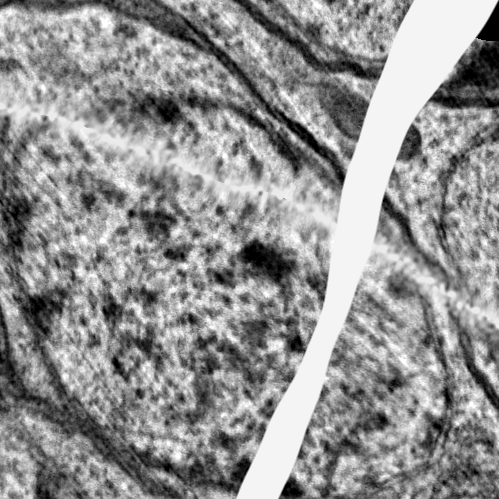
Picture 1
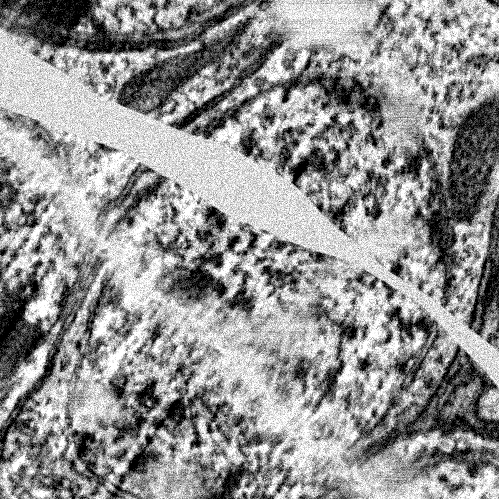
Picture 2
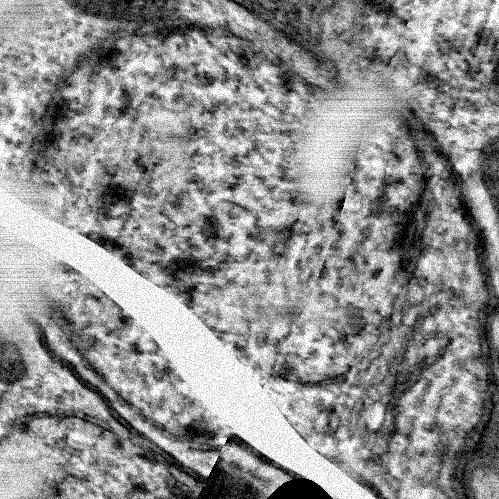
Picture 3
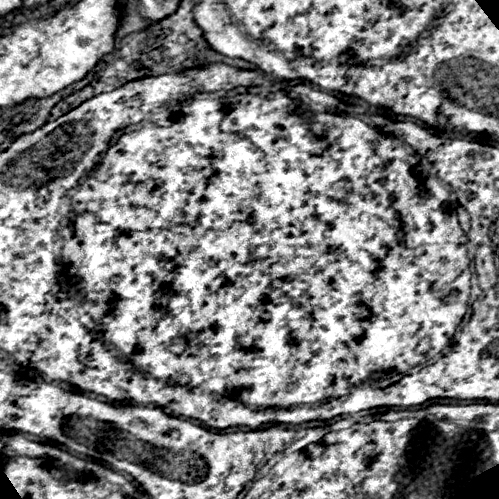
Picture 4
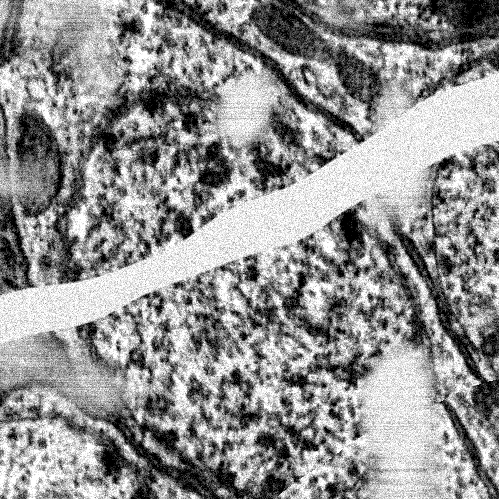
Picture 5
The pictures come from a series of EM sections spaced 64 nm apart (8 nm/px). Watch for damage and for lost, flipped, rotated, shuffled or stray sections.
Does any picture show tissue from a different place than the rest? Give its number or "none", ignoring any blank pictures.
none

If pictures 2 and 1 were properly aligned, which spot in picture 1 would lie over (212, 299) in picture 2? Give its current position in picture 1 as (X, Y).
(237, 275)

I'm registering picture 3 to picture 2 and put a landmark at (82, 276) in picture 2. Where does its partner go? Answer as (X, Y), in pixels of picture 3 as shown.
(130, 438)

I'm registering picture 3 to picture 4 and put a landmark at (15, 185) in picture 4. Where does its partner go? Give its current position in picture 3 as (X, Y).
(81, 2)

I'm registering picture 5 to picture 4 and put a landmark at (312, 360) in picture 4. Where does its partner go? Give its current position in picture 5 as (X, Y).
(370, 307)

